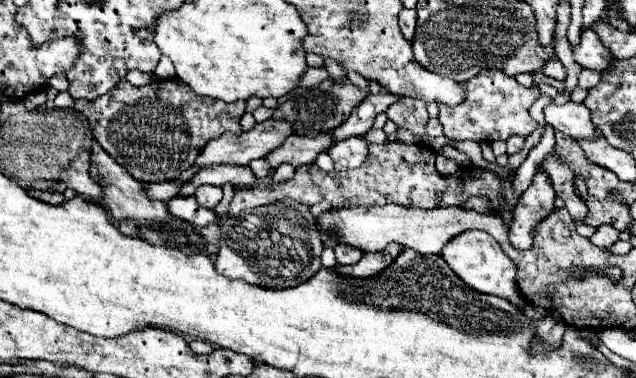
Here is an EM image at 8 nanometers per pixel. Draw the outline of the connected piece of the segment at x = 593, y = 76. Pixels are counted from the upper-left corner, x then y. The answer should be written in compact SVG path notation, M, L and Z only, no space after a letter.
M584 68L578 76L578 86L582 86L582 88L592 88L592 86L596 86L596 82L600 82L600 72Z

